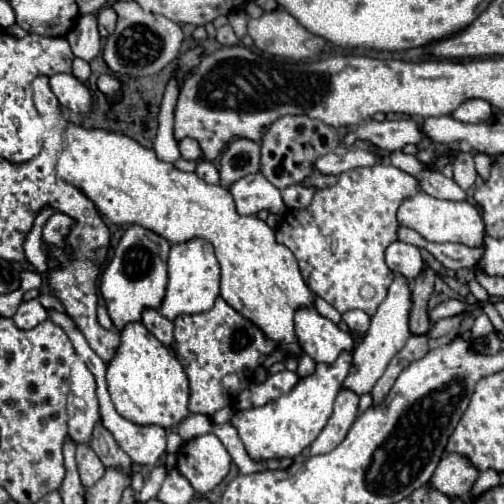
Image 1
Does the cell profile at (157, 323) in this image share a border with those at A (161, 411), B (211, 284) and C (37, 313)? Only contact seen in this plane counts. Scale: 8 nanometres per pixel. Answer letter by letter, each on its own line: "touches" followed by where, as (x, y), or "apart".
A: touches (154, 336)
B: touches (165, 316)
C: apart

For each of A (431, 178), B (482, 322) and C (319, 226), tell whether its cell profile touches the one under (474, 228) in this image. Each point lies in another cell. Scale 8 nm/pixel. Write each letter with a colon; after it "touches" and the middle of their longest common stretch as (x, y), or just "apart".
A: touches (442, 198)
B: apart
C: touches (401, 204)

